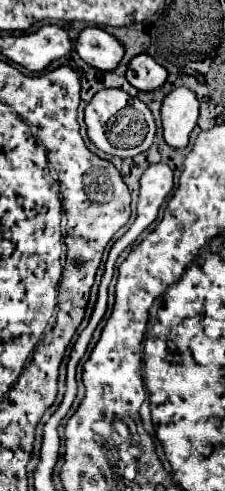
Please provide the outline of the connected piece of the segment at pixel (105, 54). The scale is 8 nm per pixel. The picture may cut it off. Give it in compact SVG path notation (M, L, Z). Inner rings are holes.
M86 27L76 41L78 55L100 71L112 71L124 57L124 47L116 37L100 27Z

